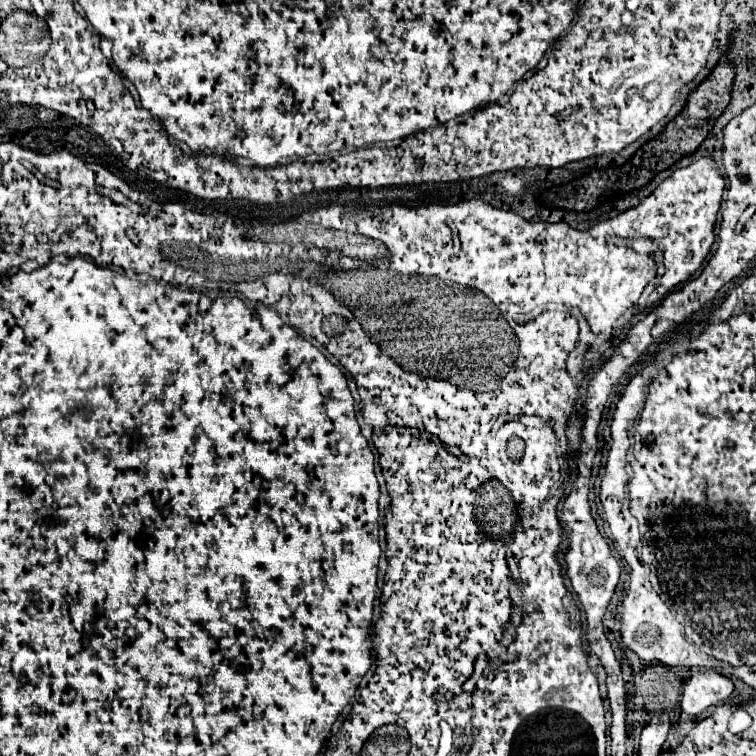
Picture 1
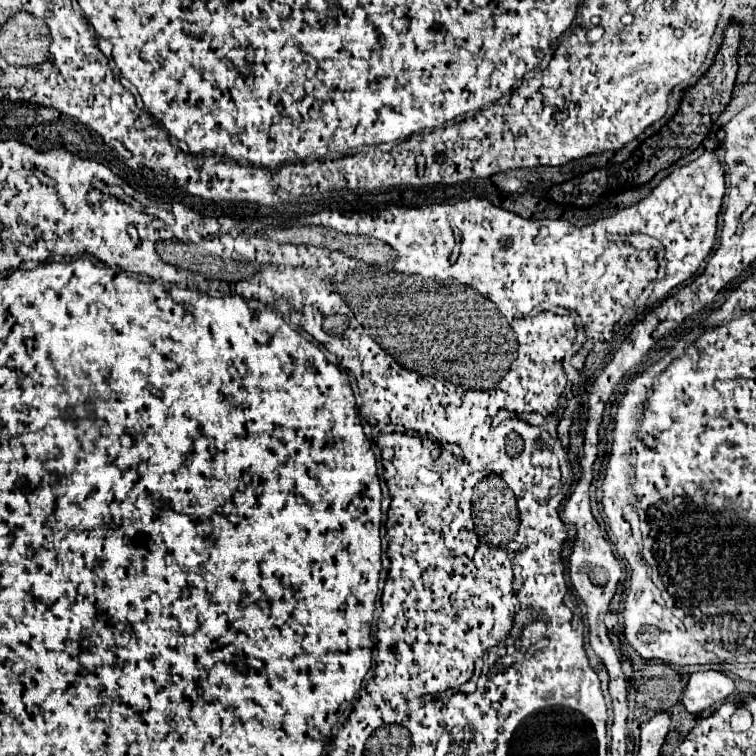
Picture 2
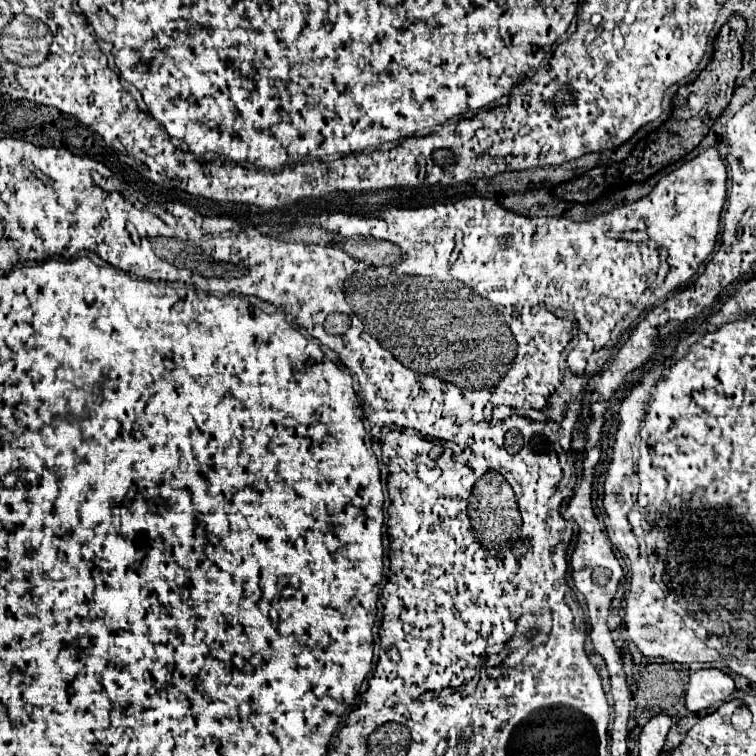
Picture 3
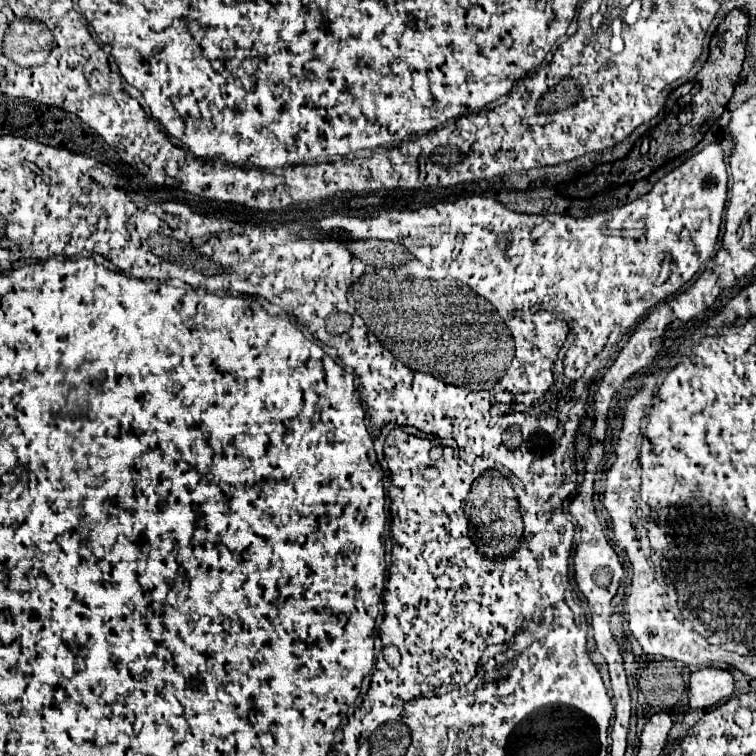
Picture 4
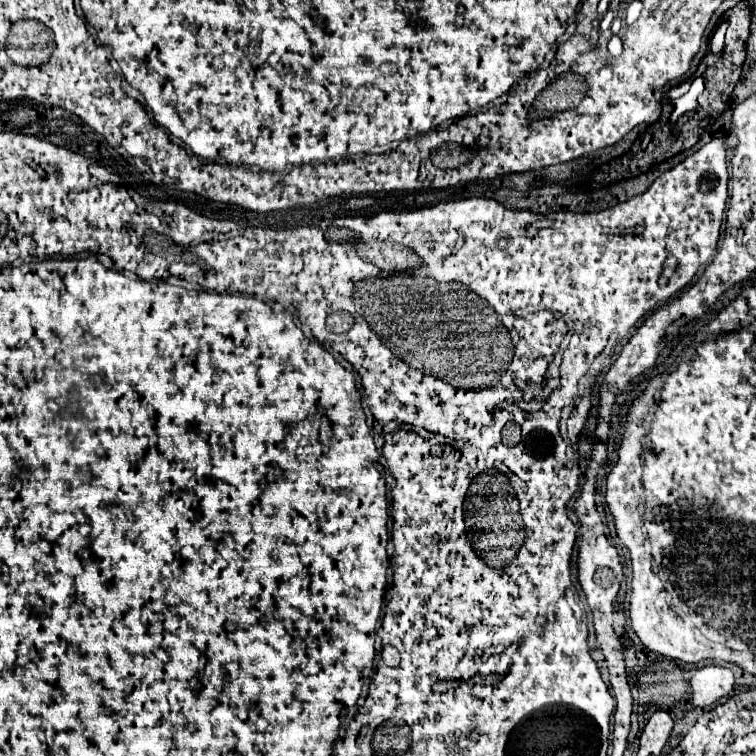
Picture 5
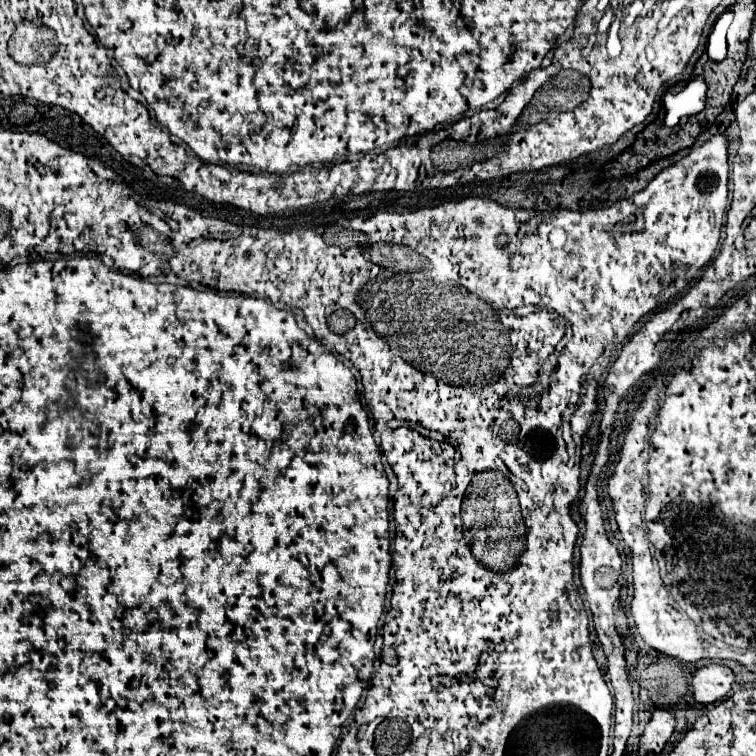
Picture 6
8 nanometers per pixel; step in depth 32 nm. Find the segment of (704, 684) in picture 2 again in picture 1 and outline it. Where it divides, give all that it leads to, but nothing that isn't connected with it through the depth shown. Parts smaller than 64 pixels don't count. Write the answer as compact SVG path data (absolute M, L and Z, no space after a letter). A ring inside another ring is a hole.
M714 670L698 672L684 684L680 706L688 716L698 716L710 706L728 700L732 692L734 692L734 684L730 678Z

